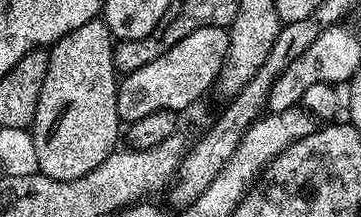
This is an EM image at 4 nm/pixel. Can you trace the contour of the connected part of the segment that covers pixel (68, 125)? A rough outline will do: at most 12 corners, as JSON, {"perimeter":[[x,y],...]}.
{"perimeter":[[103,20],[52,43],[30,127],[39,173],[78,180],[122,123]]}

